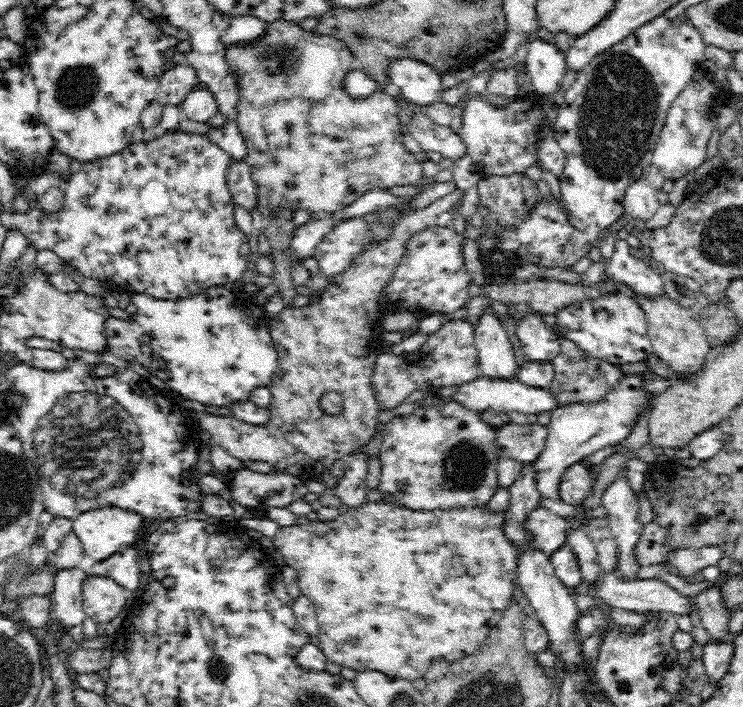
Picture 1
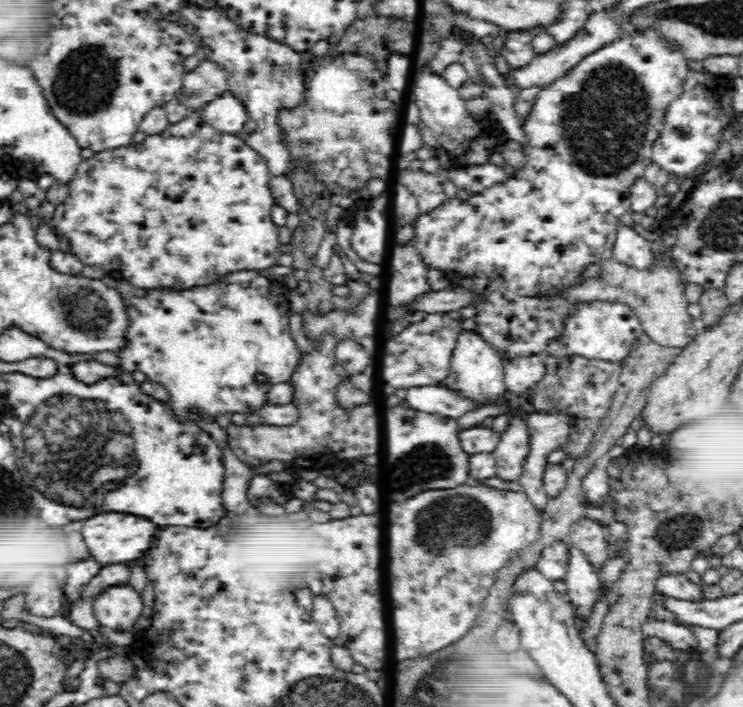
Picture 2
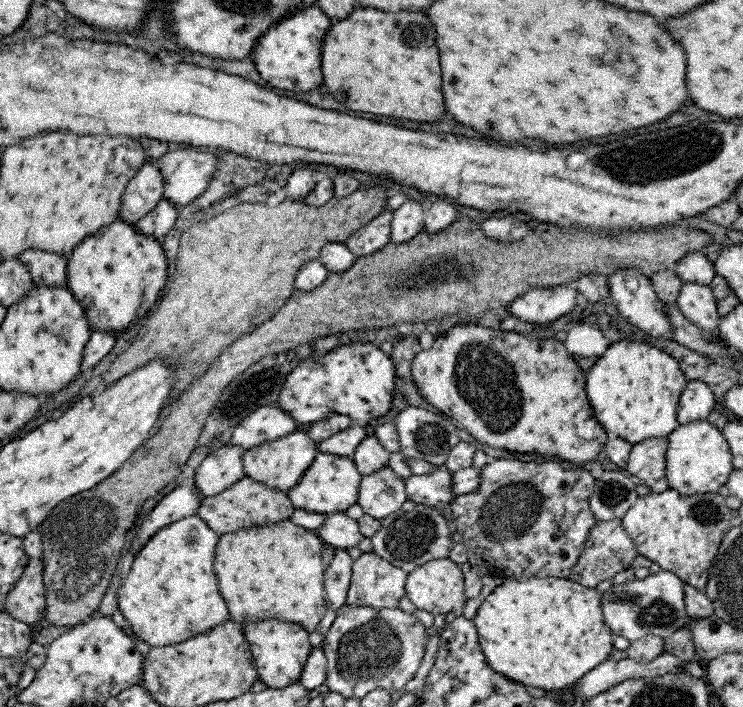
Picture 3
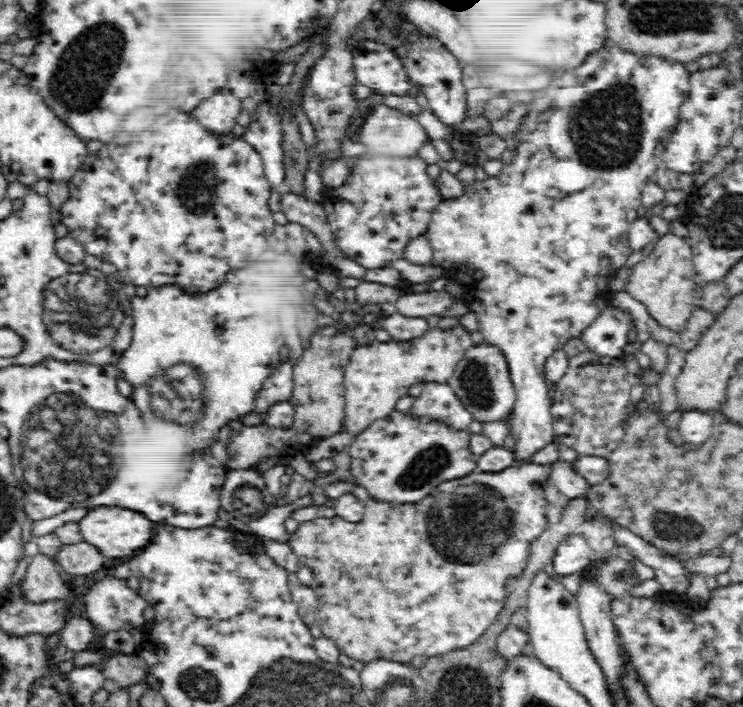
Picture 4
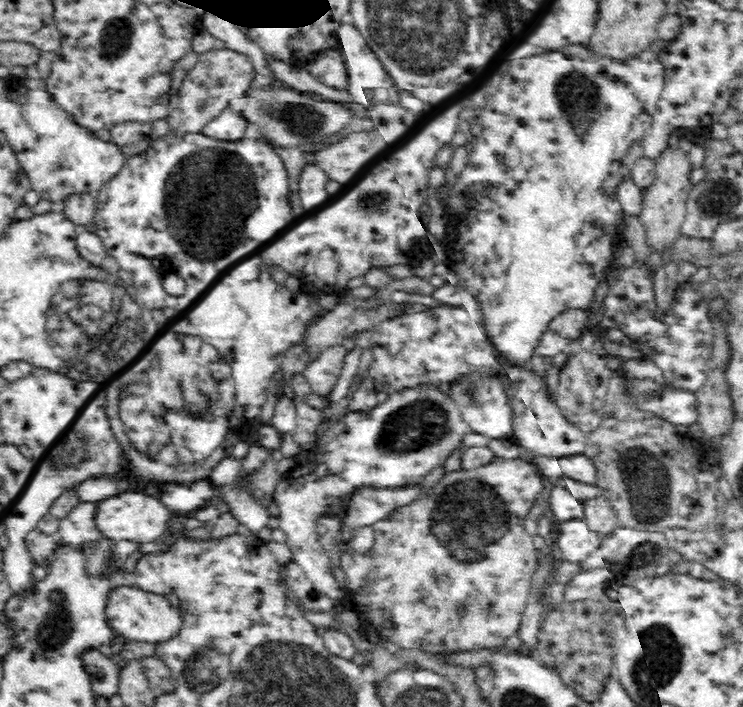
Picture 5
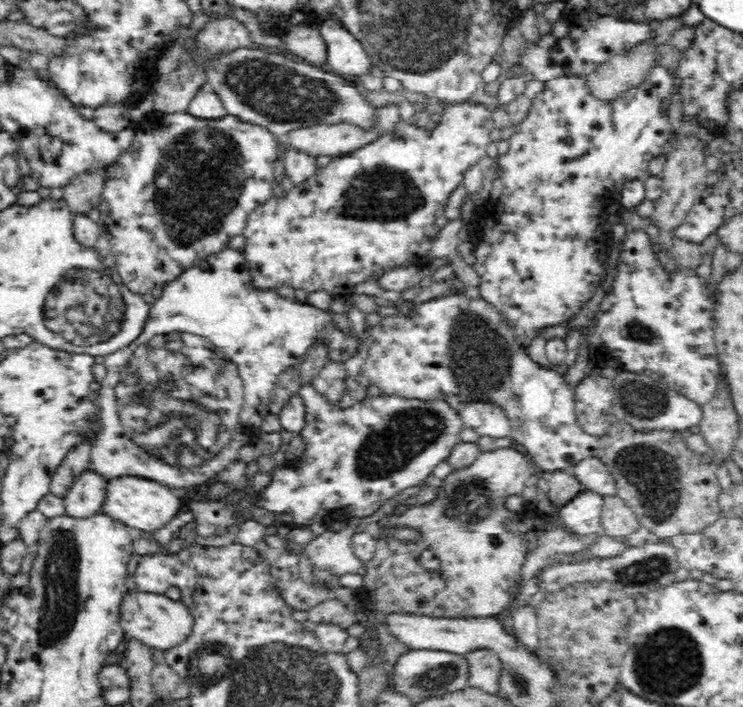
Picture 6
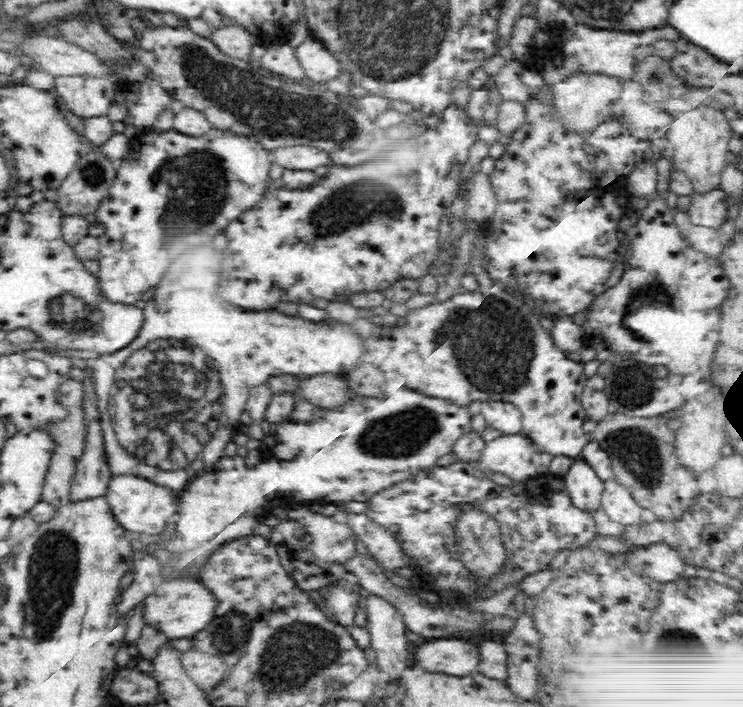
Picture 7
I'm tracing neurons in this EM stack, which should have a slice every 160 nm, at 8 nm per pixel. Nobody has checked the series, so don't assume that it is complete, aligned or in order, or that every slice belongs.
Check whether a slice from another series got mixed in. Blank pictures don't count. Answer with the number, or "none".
3

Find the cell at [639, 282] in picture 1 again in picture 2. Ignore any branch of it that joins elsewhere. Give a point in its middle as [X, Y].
[630, 248]

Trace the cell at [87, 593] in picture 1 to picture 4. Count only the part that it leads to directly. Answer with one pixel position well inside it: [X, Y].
[111, 605]

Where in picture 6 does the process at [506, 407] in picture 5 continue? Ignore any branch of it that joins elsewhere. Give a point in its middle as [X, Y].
[489, 421]

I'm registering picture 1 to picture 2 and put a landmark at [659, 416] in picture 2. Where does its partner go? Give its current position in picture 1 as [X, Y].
[675, 415]

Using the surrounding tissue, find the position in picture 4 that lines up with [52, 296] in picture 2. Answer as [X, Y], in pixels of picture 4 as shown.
[49, 296]

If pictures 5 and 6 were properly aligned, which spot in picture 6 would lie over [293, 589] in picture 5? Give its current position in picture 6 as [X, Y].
[287, 593]

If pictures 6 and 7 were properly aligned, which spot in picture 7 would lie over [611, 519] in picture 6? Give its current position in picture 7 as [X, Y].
[609, 509]

